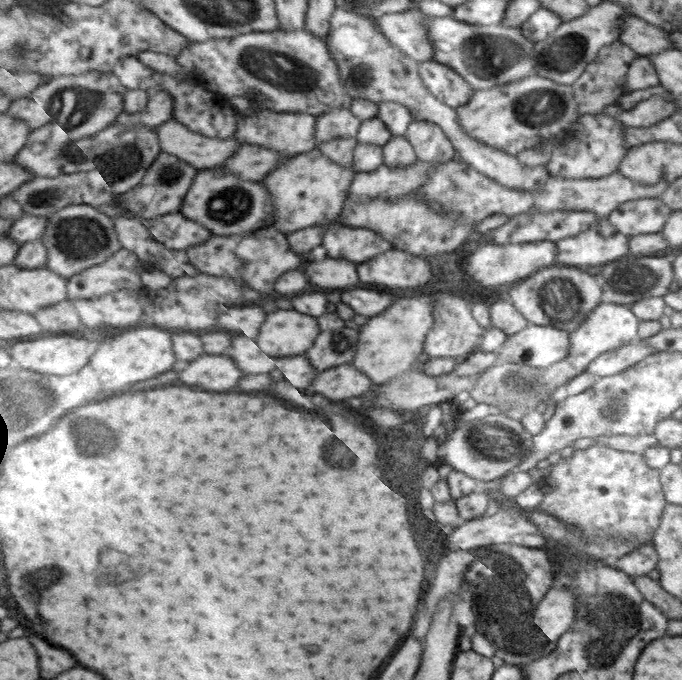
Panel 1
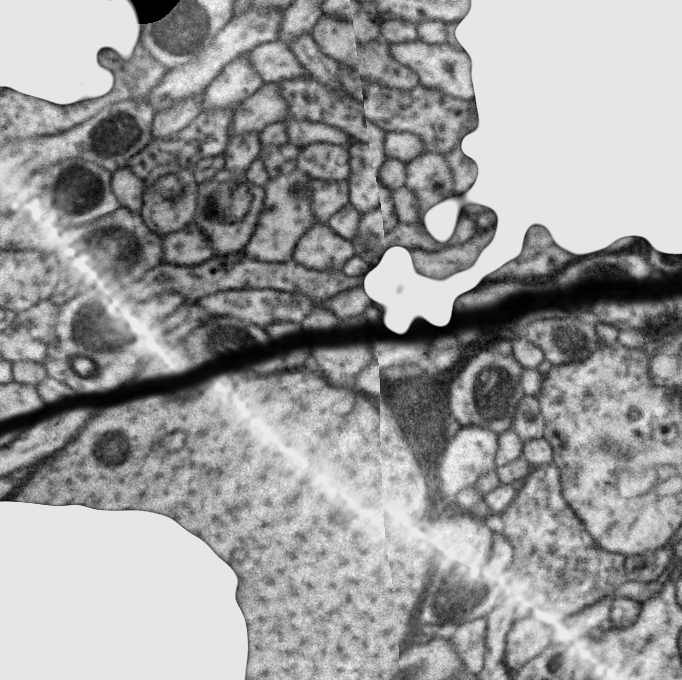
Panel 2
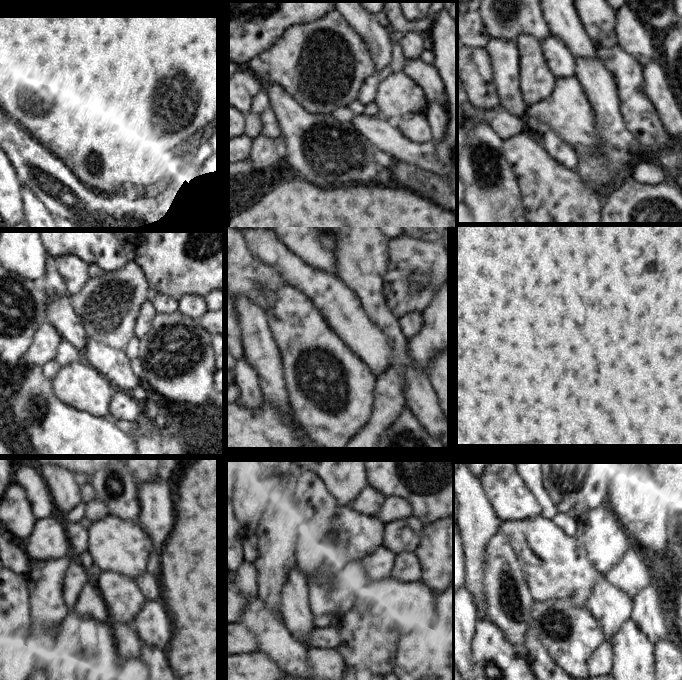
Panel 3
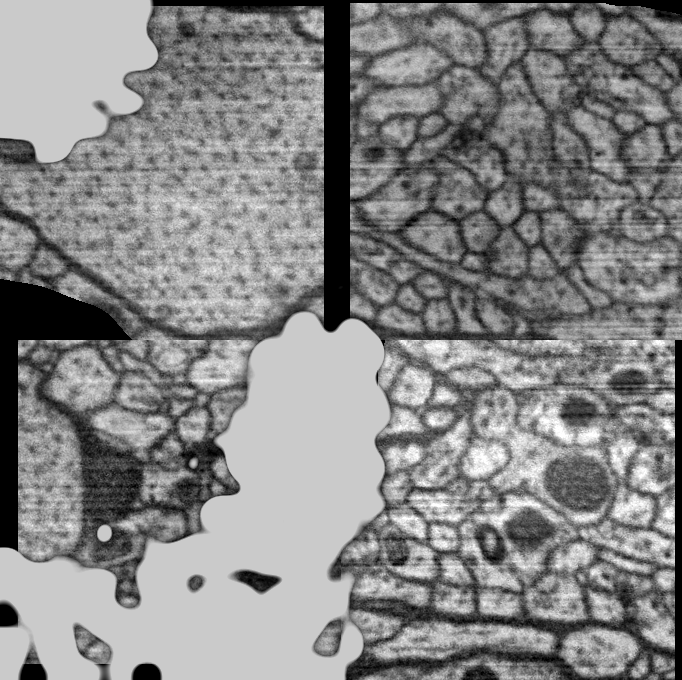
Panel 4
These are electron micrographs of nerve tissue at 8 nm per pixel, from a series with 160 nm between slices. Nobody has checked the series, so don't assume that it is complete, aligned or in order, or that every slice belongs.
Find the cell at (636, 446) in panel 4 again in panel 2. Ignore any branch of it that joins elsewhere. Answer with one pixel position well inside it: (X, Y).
(128, 187)

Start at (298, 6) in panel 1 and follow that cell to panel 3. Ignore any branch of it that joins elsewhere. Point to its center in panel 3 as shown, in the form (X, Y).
(325, 662)

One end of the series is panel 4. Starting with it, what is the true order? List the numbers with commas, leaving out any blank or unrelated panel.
4, 2, 3, 1

